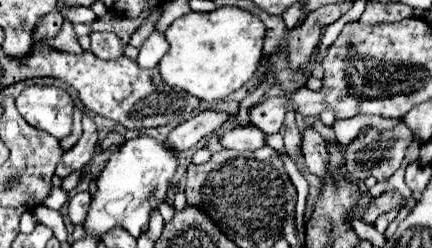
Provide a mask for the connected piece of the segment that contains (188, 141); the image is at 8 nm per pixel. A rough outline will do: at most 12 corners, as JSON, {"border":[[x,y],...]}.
{"border":[[199,112],[165,138],[175,152],[193,148],[217,132],[229,114]]}

